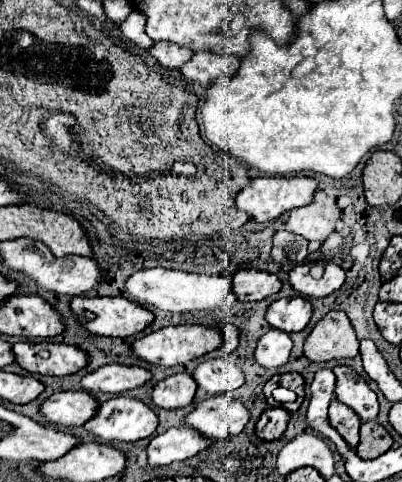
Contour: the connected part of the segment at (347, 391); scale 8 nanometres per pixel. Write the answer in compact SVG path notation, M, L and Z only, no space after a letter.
M335 365L333 373L337 377L335 383L337 399L347 407L351 407L363 421L375 419L379 413L377 393L369 389L365 379L347 365Z

